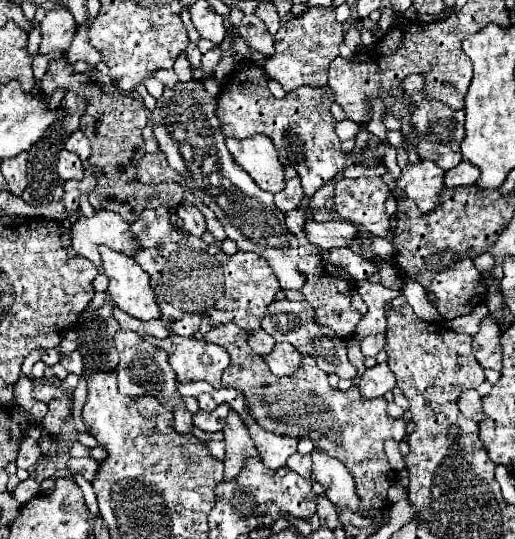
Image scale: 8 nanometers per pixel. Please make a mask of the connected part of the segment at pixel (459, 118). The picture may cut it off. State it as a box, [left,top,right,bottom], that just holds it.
[401,74,466,170]

